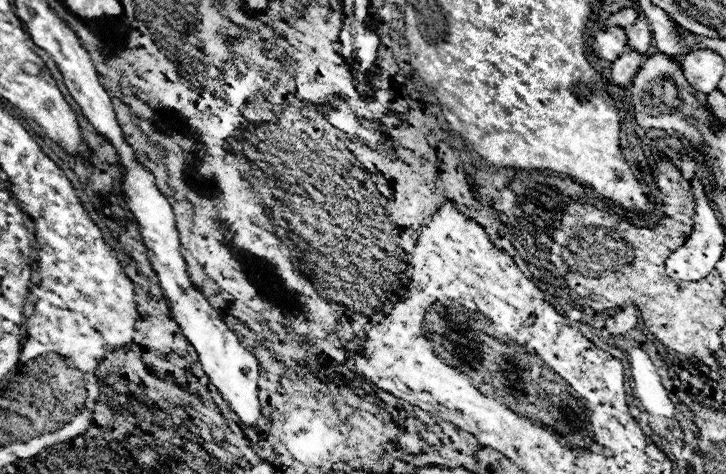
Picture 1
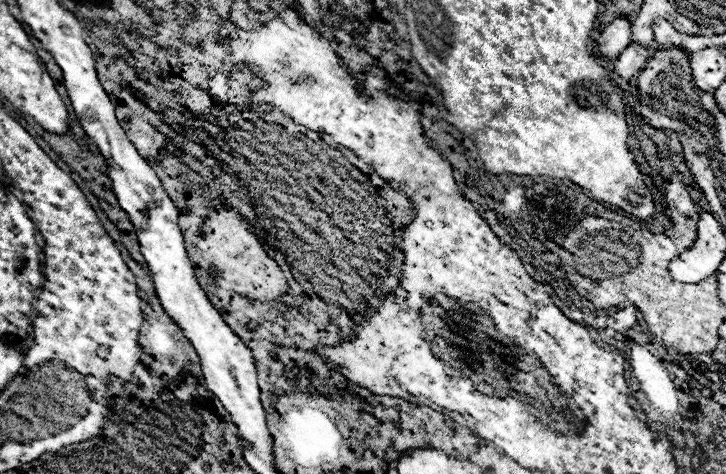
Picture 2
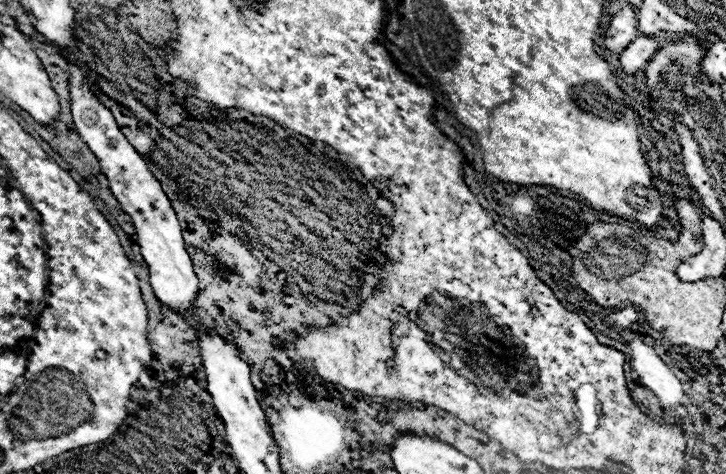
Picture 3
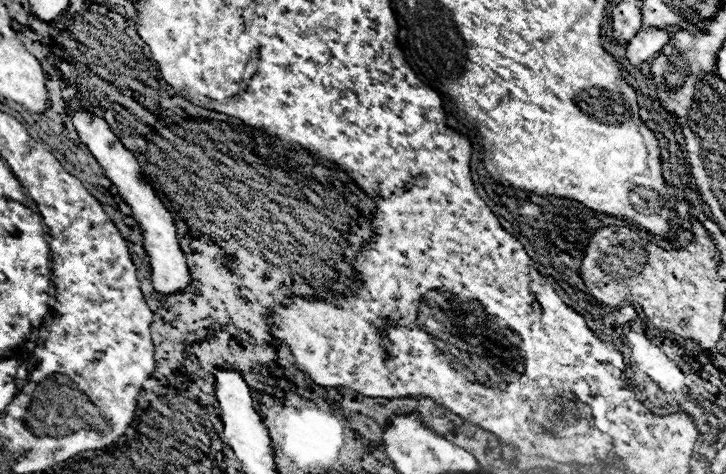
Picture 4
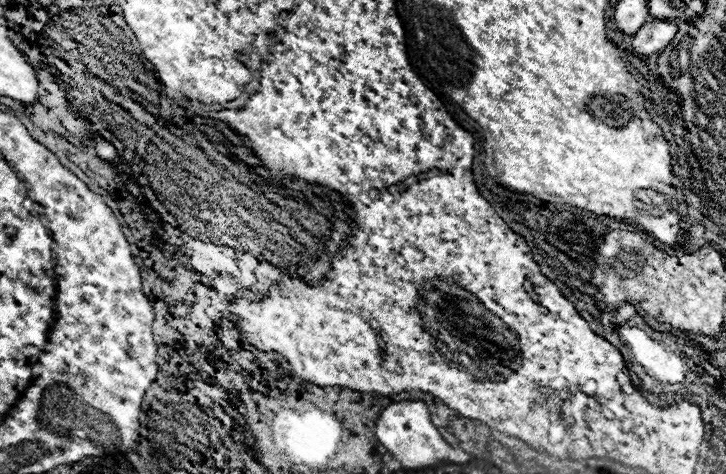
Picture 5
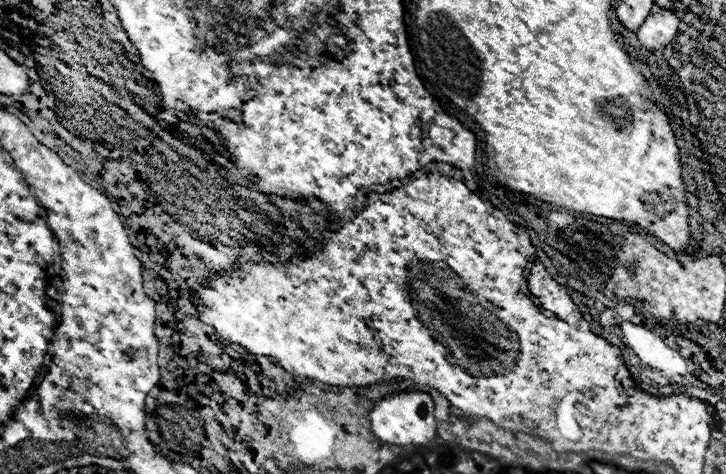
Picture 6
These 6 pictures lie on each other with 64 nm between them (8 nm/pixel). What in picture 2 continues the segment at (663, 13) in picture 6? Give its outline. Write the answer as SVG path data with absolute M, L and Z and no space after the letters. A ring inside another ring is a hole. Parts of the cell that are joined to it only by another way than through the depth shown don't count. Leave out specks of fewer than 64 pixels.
M630 44L614 62L614 74L618 74L624 80L632 80L646 64L646 60L652 56L650 48Z

